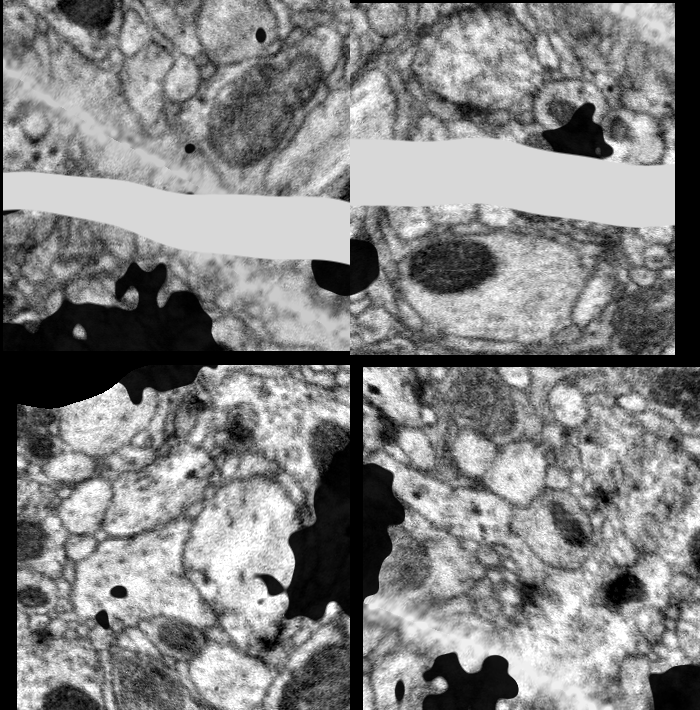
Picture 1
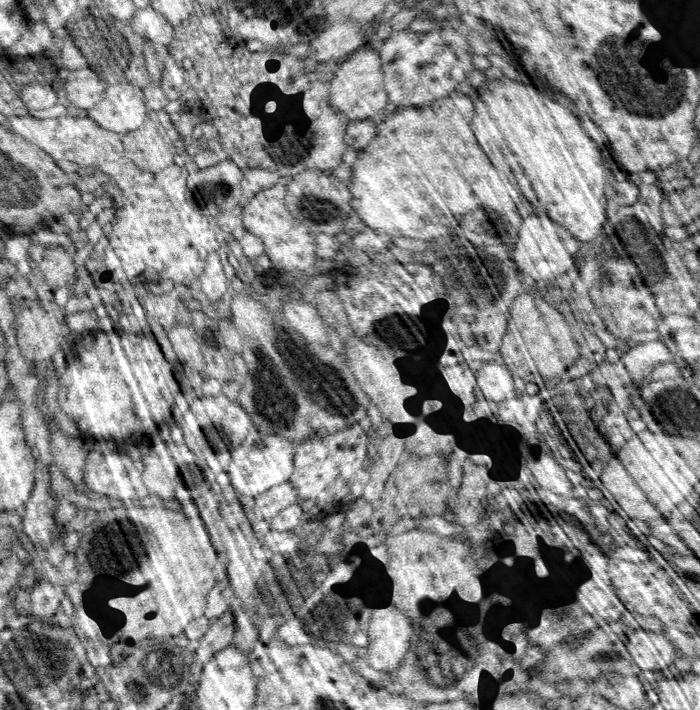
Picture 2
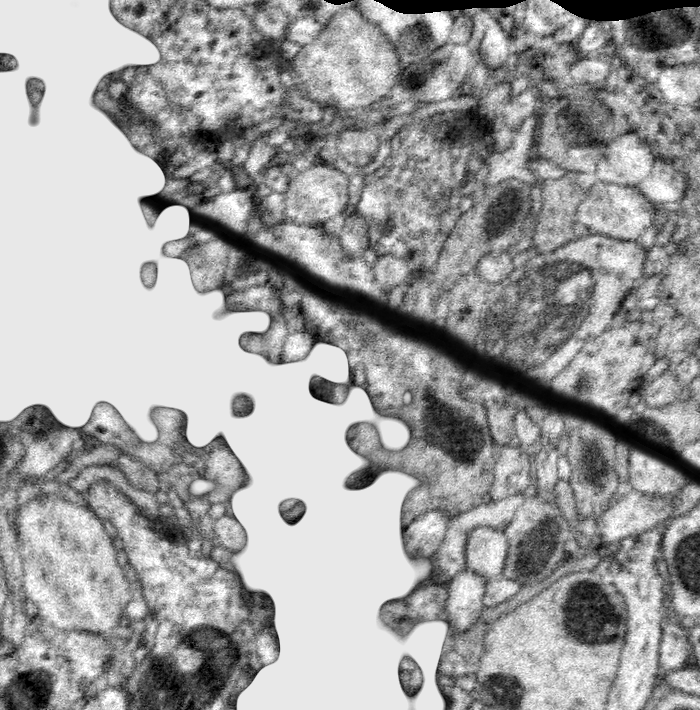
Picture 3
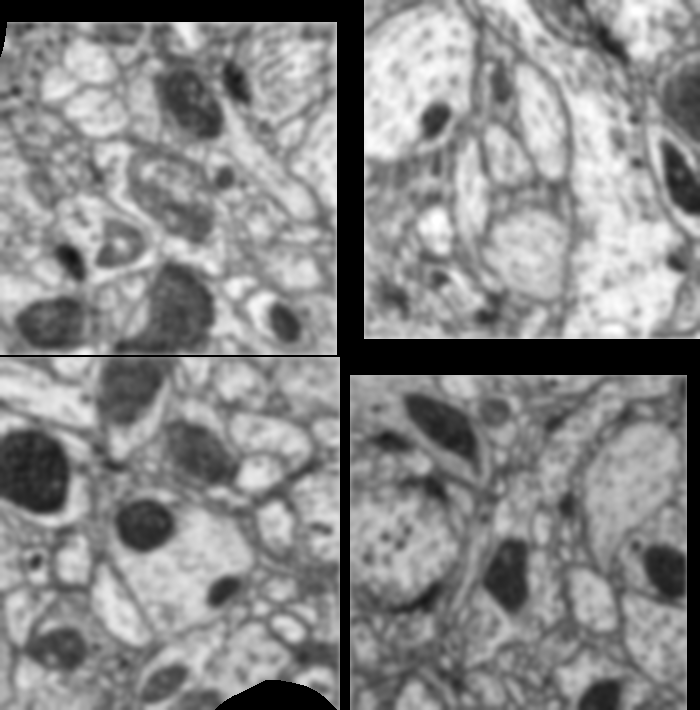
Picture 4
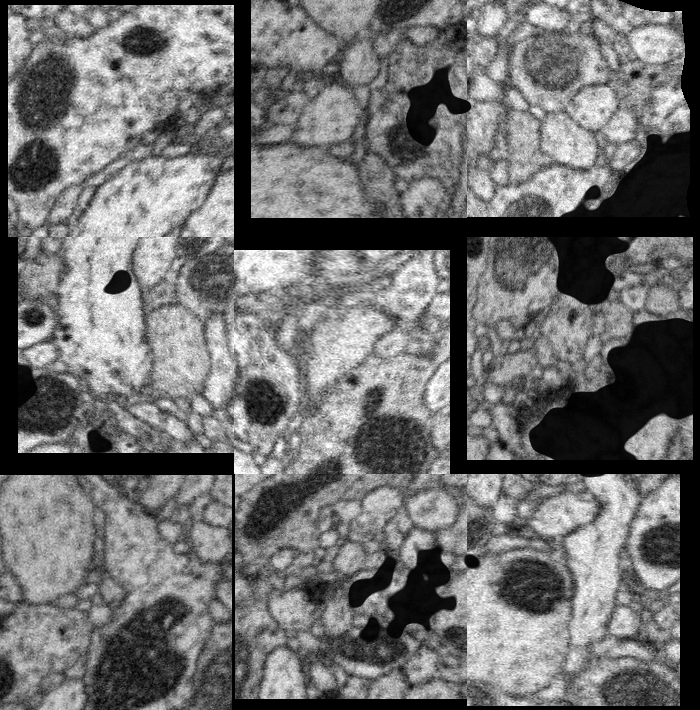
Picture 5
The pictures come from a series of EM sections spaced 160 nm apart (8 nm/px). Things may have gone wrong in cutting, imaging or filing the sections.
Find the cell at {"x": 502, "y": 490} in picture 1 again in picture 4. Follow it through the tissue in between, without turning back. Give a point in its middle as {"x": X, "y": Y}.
{"x": 98, "y": 113}

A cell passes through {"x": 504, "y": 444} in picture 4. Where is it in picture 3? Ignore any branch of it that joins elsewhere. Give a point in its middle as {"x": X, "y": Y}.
{"x": 240, "y": 536}

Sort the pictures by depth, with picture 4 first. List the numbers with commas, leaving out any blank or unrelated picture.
4, 3, 5, 2, 1

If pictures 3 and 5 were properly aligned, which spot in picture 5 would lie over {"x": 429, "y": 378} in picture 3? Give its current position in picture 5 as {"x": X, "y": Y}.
{"x": 374, "y": 399}

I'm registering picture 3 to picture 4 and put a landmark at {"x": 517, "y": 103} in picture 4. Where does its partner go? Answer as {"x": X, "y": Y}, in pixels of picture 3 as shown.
{"x": 230, "y": 266}

